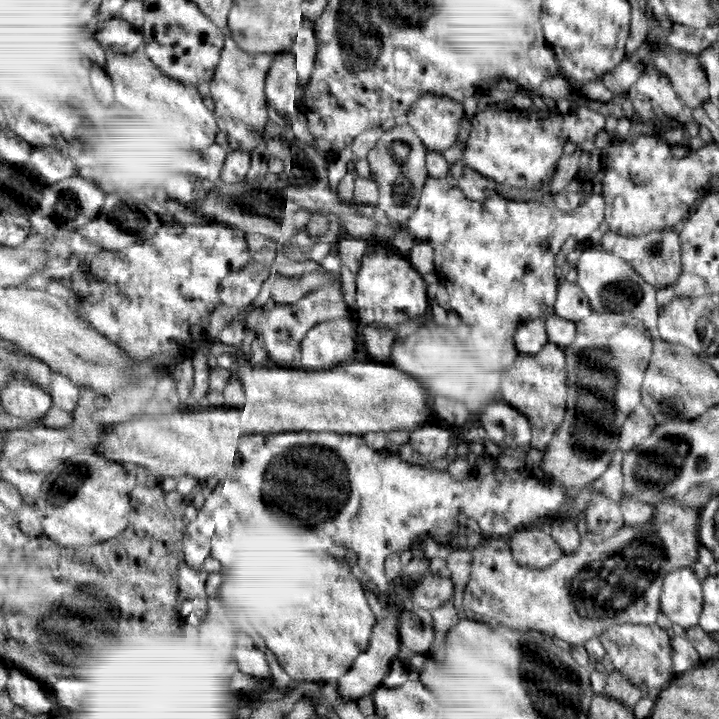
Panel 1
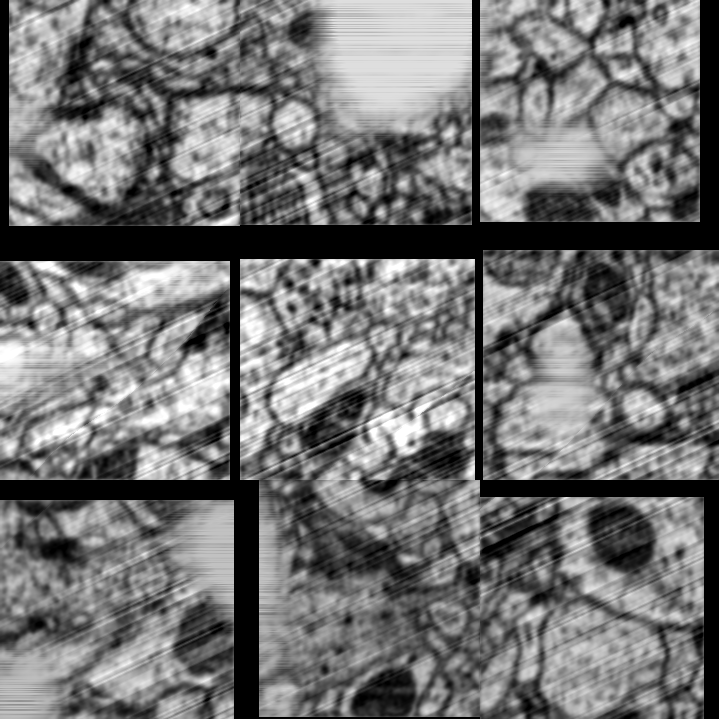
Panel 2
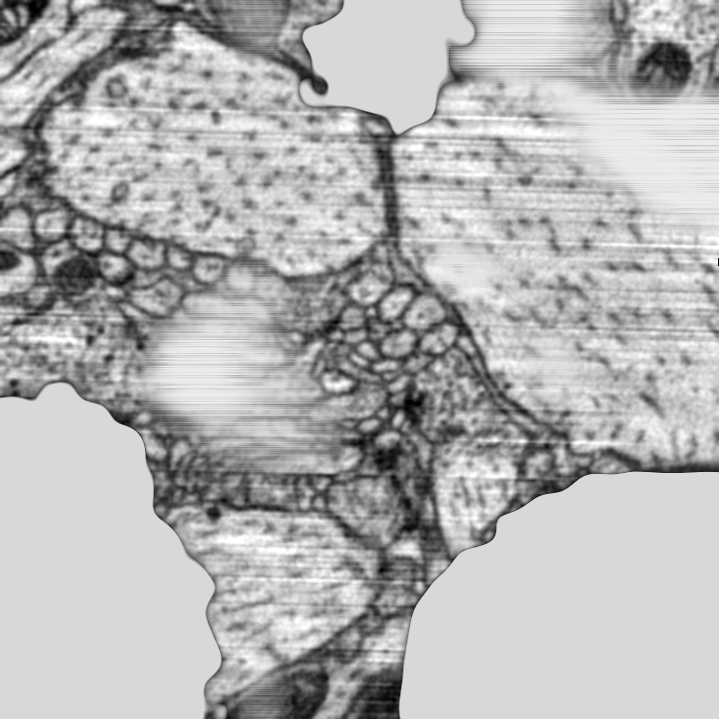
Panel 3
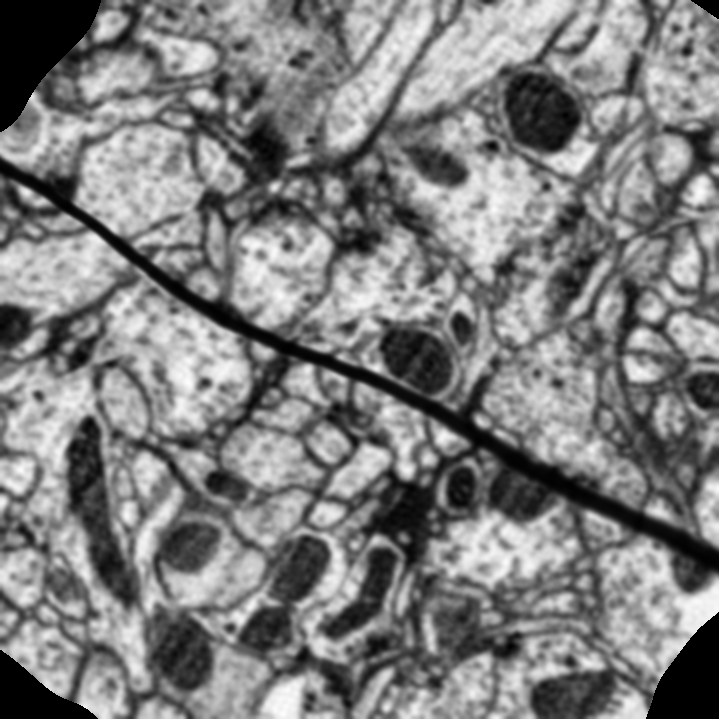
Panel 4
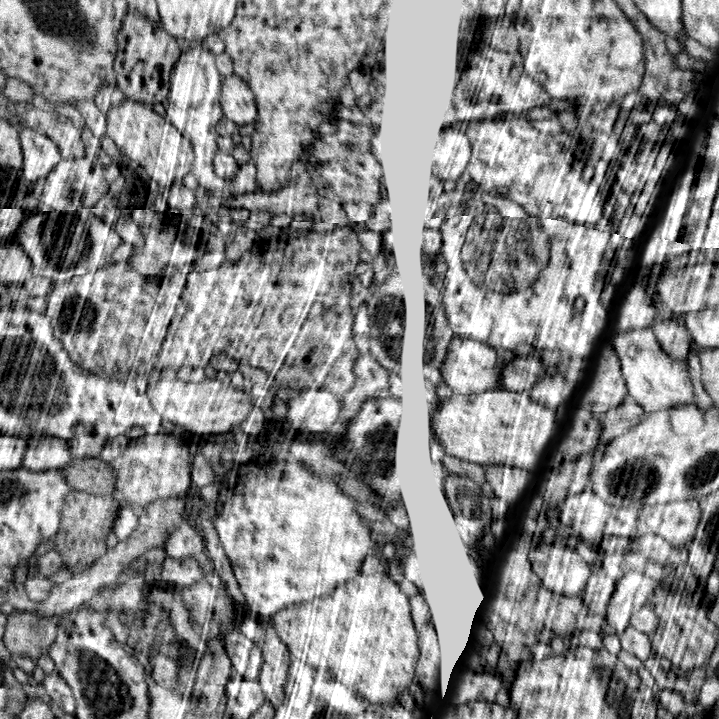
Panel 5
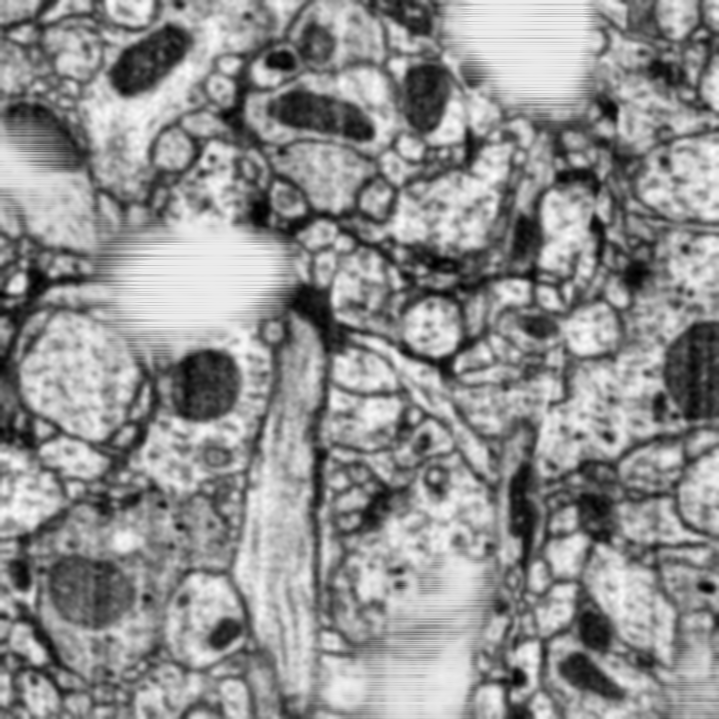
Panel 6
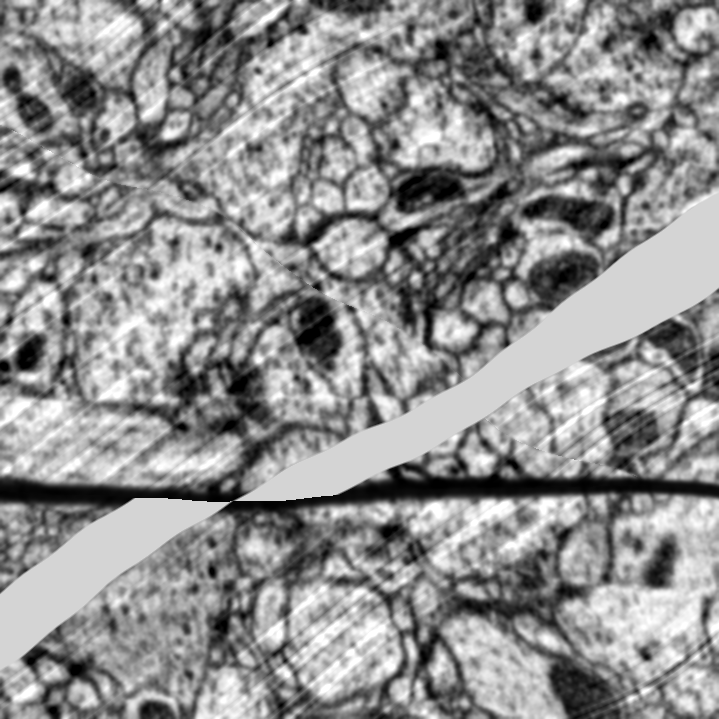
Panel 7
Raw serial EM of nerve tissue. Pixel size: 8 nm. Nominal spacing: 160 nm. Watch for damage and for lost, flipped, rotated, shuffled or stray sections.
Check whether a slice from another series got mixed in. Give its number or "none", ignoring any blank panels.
3

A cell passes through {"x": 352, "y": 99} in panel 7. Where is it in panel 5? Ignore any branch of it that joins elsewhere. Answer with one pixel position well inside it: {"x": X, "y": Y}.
{"x": 449, "y": 154}

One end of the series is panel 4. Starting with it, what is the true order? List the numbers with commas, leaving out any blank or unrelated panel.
4, 7, 6, 1, 2, 5

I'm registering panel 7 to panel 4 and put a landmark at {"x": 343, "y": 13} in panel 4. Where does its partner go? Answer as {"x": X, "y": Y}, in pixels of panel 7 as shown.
{"x": 66, "y": 512}

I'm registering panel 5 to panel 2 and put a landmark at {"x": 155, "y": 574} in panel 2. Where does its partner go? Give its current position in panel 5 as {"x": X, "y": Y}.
{"x": 77, "y": 311}

